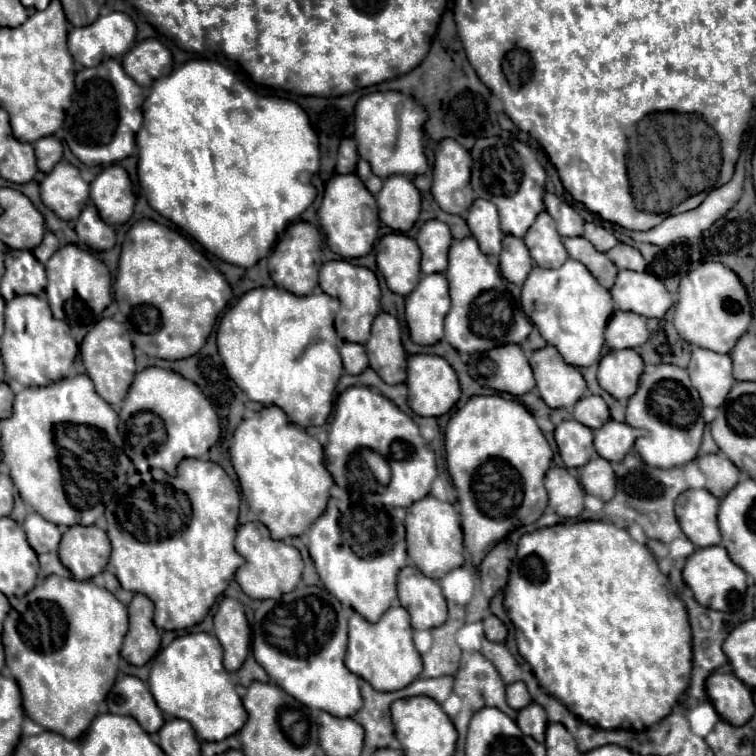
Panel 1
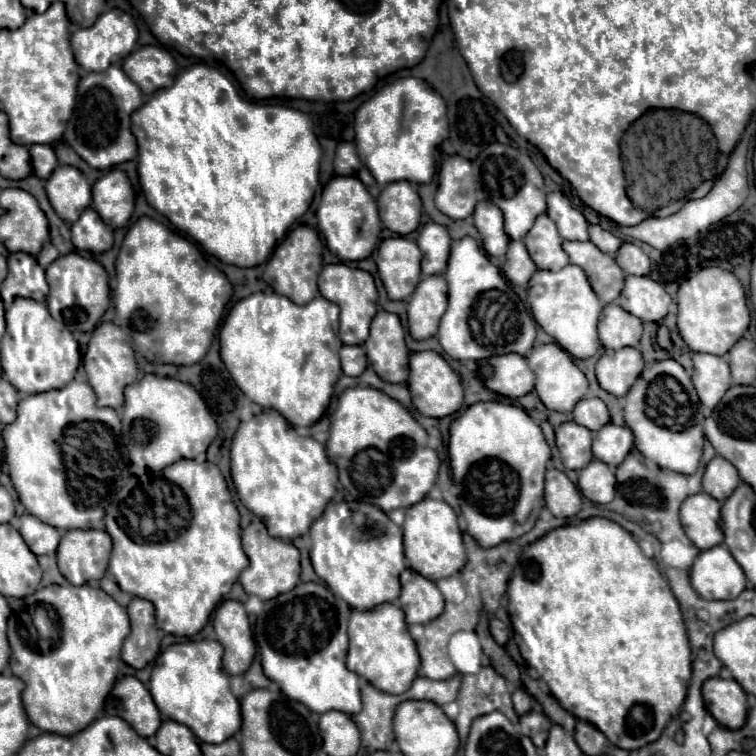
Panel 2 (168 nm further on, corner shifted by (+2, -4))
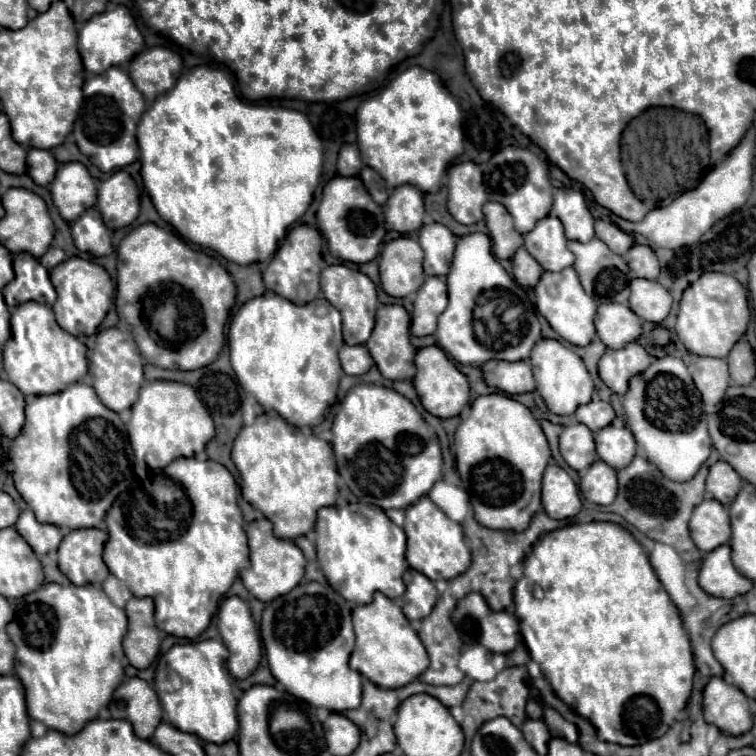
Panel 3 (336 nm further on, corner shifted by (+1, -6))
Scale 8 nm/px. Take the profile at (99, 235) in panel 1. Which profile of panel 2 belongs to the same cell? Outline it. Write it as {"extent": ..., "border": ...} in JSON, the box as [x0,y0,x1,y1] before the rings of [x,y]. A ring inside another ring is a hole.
{"extent":[71,209,113,253],"border":[[[85,209],[81,219],[71,227],[71,239],[81,251],[103,253],[113,247],[113,229],[101,223],[101,217],[93,209]]]}

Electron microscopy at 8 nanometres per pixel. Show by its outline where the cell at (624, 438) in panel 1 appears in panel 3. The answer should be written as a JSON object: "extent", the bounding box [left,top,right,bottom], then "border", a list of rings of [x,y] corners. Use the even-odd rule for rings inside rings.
{"extent":[596,425,636,469],"border":[[[608,425],[596,435],[596,453],[614,469],[624,469],[636,453],[636,441],[628,427]]]}

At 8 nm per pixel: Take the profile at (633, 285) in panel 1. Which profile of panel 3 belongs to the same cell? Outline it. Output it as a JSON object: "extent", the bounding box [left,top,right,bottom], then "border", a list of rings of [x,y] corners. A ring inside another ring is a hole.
{"extent":[630,279,672,323],"border":[[[646,279],[630,281],[630,309],[644,321],[660,323],[668,317],[672,307],[672,295],[658,283]]]}

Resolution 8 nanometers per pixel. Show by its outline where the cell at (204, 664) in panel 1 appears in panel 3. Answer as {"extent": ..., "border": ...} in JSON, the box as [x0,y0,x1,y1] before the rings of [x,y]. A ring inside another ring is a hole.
{"extent":[158,639,238,743],"border":[[[216,639],[192,641],[186,645],[174,645],[166,655],[168,673],[180,677],[180,687],[172,689],[168,679],[158,685],[160,703],[168,715],[170,725],[182,729],[186,733],[194,733],[208,743],[226,743],[234,739],[238,733],[238,717],[236,717],[236,697],[232,693],[232,677],[226,669],[228,649],[224,643]]]}

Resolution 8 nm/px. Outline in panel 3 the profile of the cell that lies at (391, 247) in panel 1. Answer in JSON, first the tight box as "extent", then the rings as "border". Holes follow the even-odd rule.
{"extent":[380,237,424,297],"border":[[[412,237],[388,241],[380,253],[382,289],[392,297],[416,293],[424,281],[422,247]]]}

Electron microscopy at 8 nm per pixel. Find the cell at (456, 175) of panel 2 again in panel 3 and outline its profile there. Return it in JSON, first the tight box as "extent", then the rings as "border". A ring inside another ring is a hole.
{"extent":[448,161,488,225],"border":[[[472,161],[453,164],[448,169],[448,211],[458,223],[472,225],[484,219],[482,207],[488,199],[482,169]]]}

